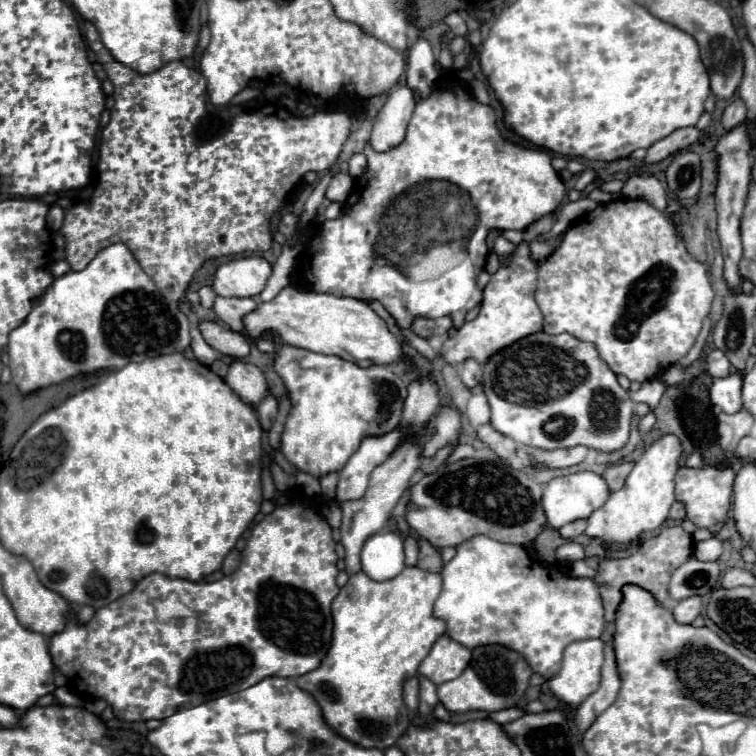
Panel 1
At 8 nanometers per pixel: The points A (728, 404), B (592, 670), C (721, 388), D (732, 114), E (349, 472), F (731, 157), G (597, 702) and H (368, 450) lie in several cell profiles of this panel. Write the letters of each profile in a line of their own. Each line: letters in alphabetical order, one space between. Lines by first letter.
A C
B
D
E H
F
G

